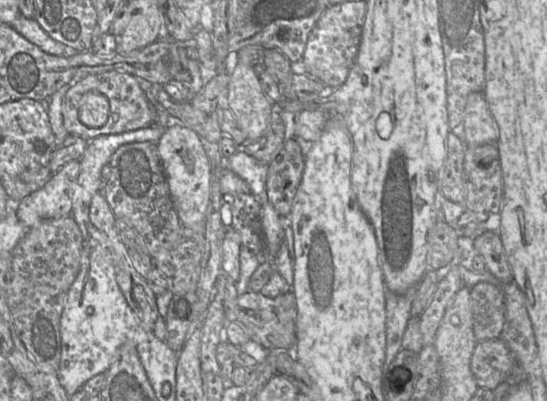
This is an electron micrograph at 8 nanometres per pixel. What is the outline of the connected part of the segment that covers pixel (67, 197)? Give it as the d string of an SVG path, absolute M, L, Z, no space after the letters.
M80 160L68 162L41 189L22 199L16 206L18 219L31 229L44 220L69 216L79 168Z

